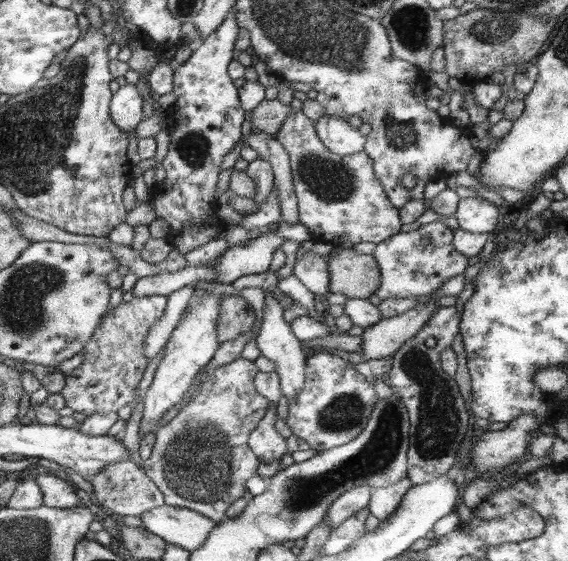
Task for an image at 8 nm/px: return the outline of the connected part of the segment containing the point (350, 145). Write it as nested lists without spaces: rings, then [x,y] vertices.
[[[322,114],[314,124],[325,146],[338,156],[344,157],[365,150],[368,136],[362,135],[358,128],[350,126],[346,121]]]

